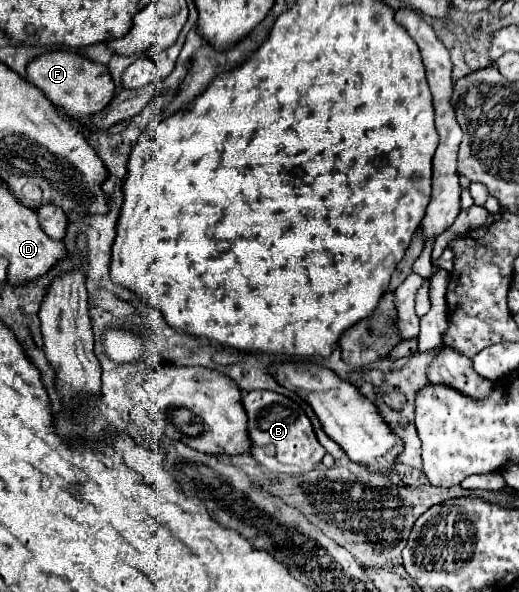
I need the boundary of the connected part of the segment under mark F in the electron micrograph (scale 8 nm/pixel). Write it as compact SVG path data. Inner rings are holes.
M55 50L55 52L35 58L27 66L27 80L33 86L37 86L55 106L63 108L73 118L101 112L115 96L115 84L109 76L107 66L95 64L95 62L91 62L79 54L67 52L67 50Z

